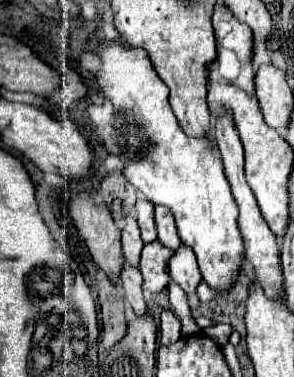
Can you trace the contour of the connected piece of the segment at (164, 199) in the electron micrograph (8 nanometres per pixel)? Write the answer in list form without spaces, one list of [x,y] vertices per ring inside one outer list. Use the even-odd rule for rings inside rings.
[[[101,44],[97,54],[101,56],[103,66],[95,72],[95,78],[105,96],[105,104],[89,104],[87,108],[93,132],[103,140],[109,154],[121,154],[133,162],[125,168],[125,178],[149,202],[167,206],[173,212],[185,246],[175,250],[175,256],[169,262],[169,274],[185,290],[187,302],[195,310],[201,304],[199,298],[195,298],[201,274],[213,290],[231,290],[245,260],[243,238],[239,238],[237,228],[237,204],[231,196],[223,162],[213,144],[213,134],[211,138],[191,138],[181,130],[167,100],[169,90],[155,74],[143,50],[129,48],[127,44]],[[129,128],[143,136],[143,146],[125,146],[121,130]]]

